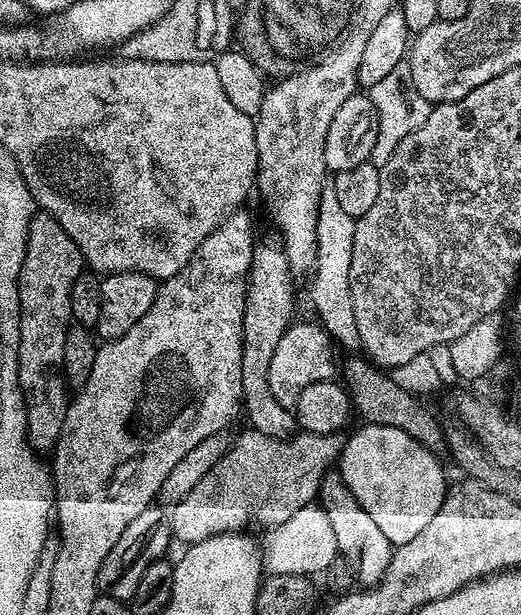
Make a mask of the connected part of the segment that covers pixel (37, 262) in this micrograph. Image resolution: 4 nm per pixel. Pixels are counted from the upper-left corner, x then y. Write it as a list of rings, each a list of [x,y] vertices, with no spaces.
[[[35,211],[28,228],[26,253],[18,279],[20,302],[20,343],[18,344],[18,385],[26,401],[26,439],[39,453],[49,453],[61,437],[68,385],[62,375],[64,338],[72,326],[70,295],[76,278],[84,270],[82,251],[68,238],[64,226],[52,214]]]

